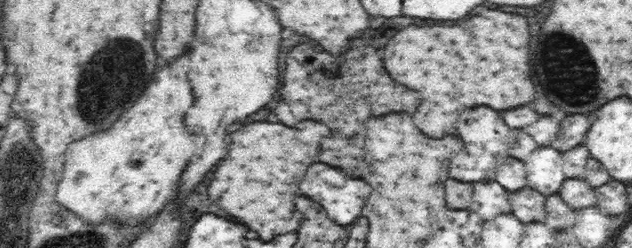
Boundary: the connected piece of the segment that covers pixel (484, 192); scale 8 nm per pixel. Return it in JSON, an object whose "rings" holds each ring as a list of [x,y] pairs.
{"rings":[[[478,182],[474,184],[474,202],[470,206],[482,220],[492,220],[498,214],[508,214],[511,206],[508,192],[498,182]]]}

